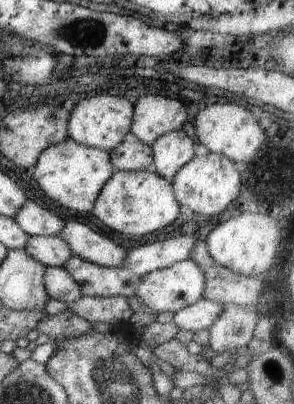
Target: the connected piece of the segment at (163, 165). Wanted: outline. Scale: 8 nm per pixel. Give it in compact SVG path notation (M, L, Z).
M177 129L157 138L151 148L153 162L149 170L171 183L177 171L194 157L195 143L183 129Z

